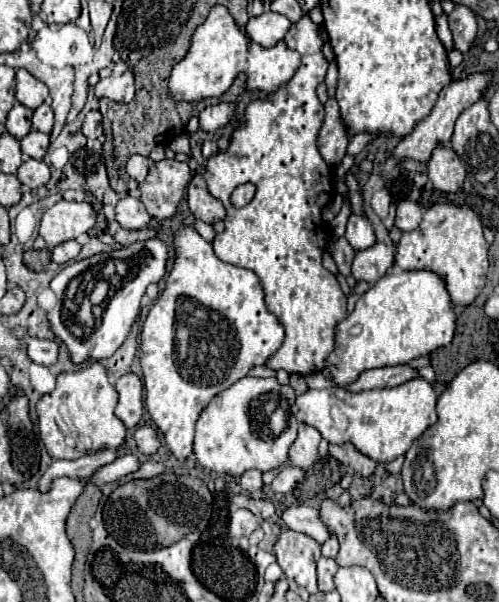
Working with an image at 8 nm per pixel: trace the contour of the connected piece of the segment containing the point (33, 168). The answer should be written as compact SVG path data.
M27 159L19 171L17 177L23 185L29 185L31 189L37 189L41 185L45 185L49 181L49 167L45 161L37 161L37 159Z

